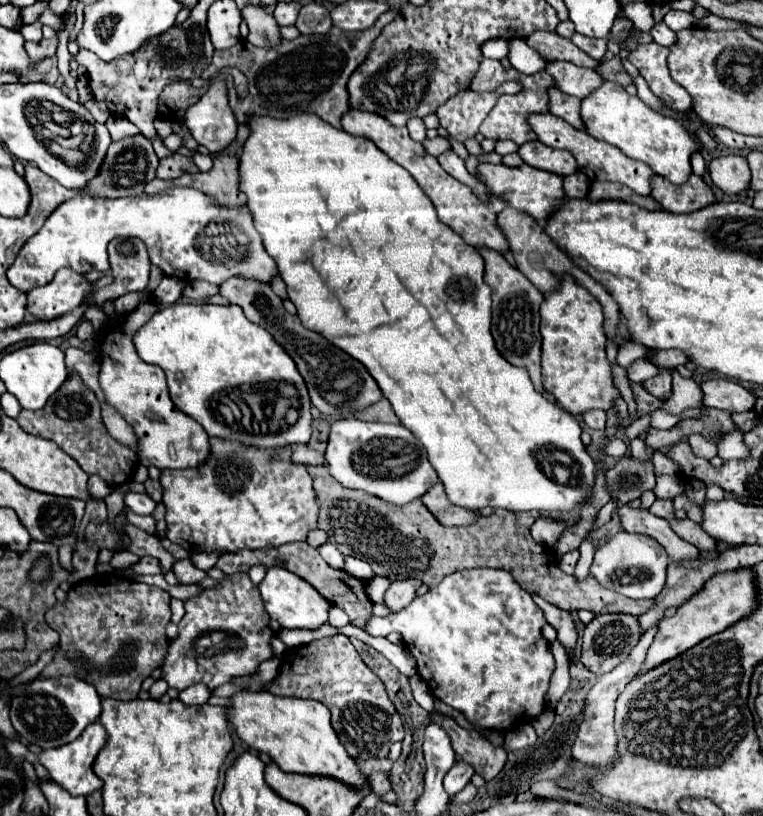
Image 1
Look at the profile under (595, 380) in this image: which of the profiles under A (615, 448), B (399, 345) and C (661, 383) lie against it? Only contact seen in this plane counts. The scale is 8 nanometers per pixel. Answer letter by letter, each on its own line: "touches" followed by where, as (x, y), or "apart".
A: apart
B: touches (566, 410)
C: apart

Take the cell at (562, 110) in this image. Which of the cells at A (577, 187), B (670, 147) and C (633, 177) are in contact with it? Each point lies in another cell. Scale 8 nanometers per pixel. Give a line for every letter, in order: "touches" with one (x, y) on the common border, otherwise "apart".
A: apart
B: touches (581, 116)
C: touches (567, 122)

